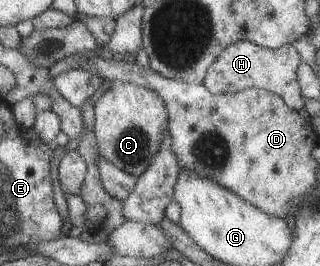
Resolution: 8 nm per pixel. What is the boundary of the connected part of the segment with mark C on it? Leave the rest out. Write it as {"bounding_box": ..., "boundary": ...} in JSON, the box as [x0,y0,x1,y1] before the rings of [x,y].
{"bounding_box":[94,80,168,177],"boundary":[[[116,80],[95,102],[94,118],[98,152],[119,170],[140,177],[151,166],[161,148],[163,130],[168,128],[168,110],[161,96],[144,86]]]}

